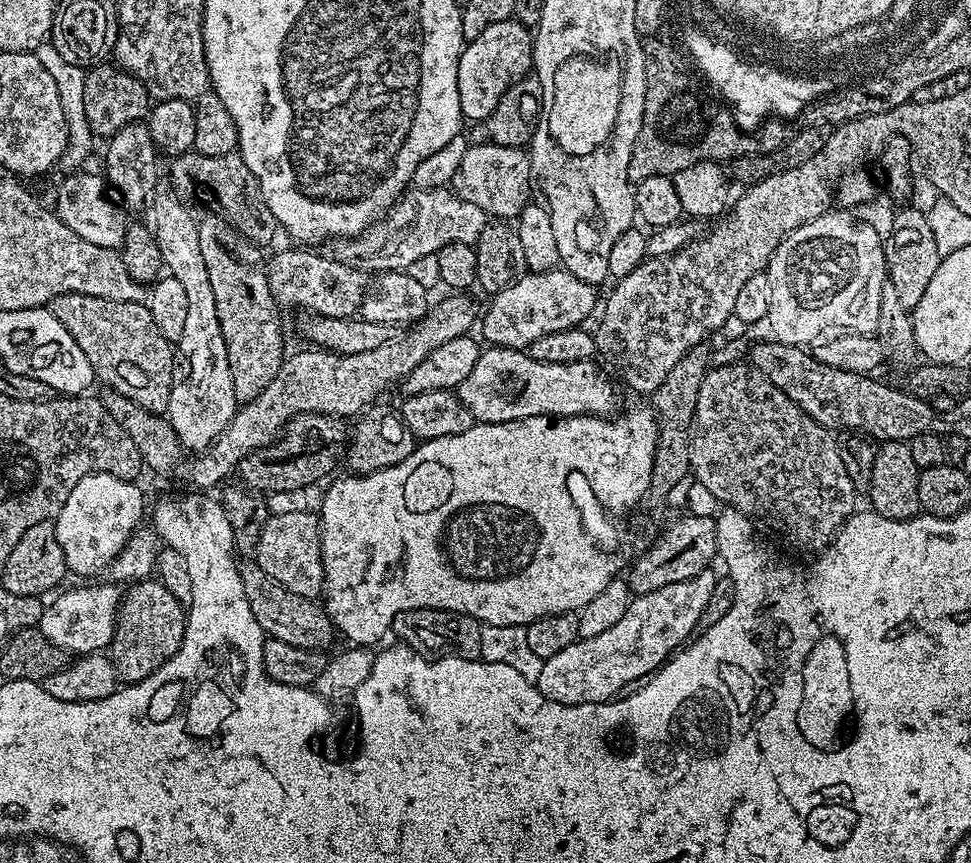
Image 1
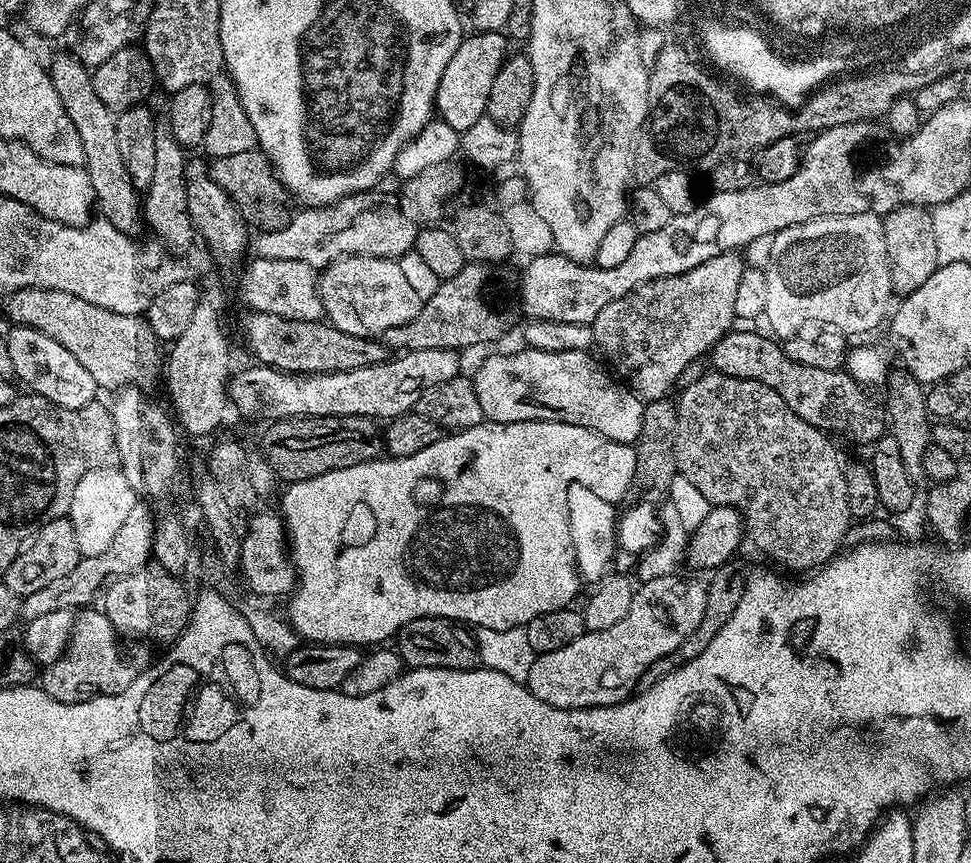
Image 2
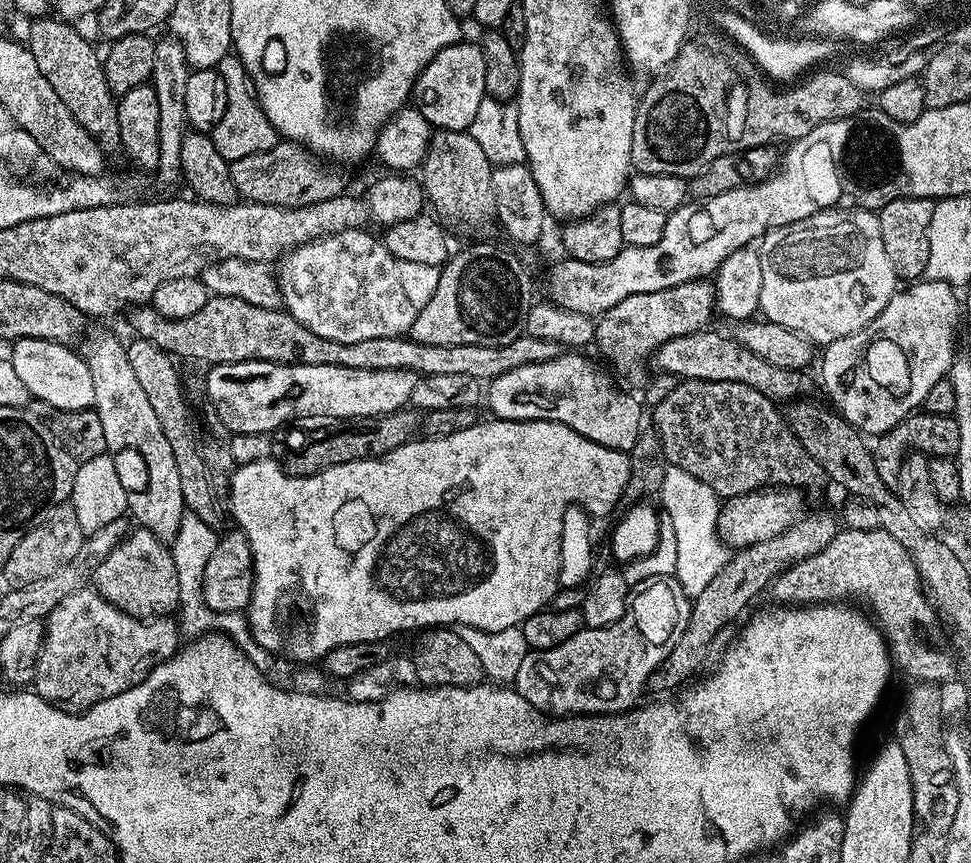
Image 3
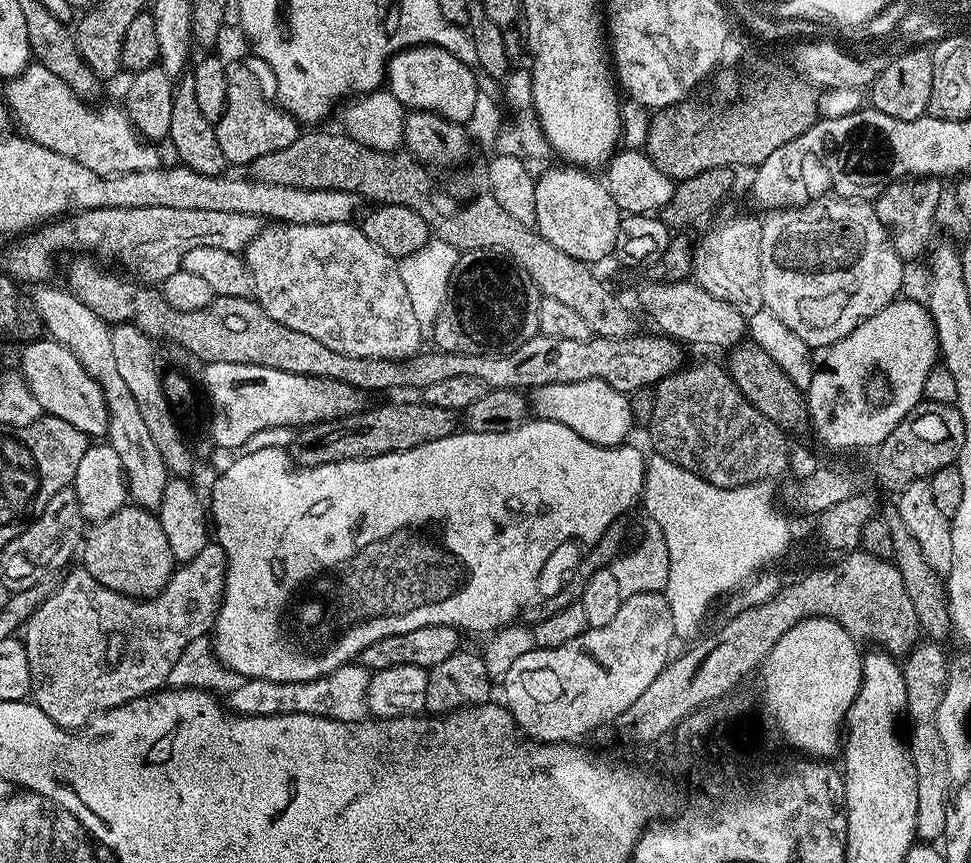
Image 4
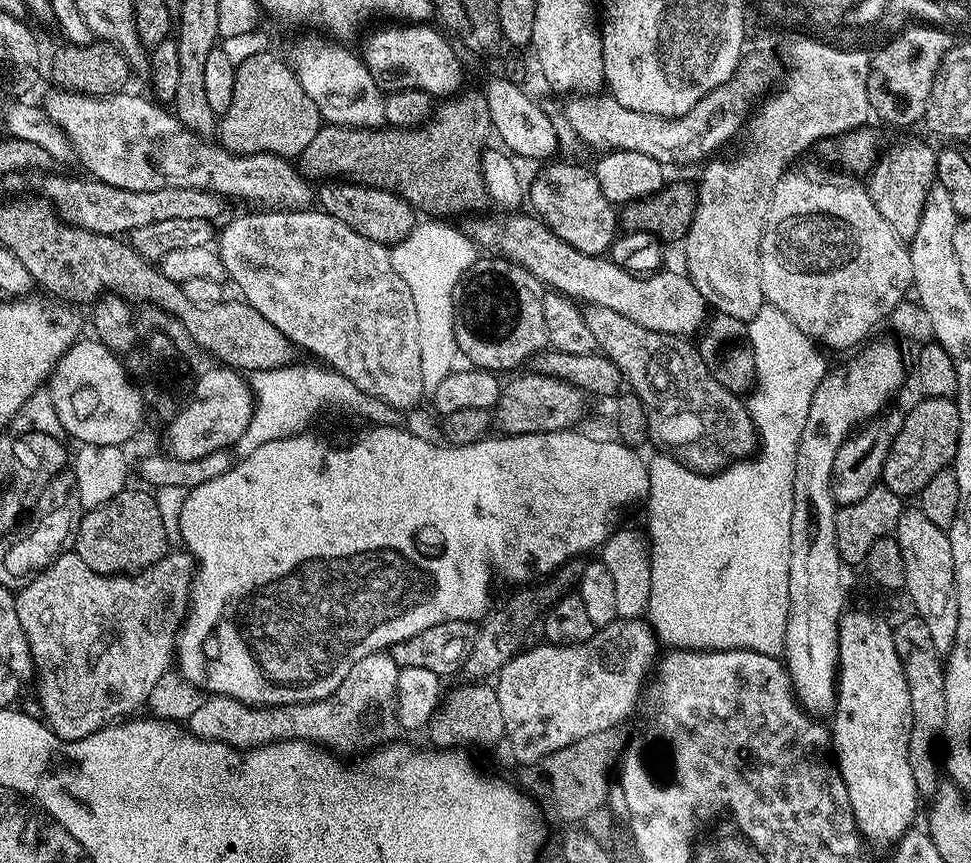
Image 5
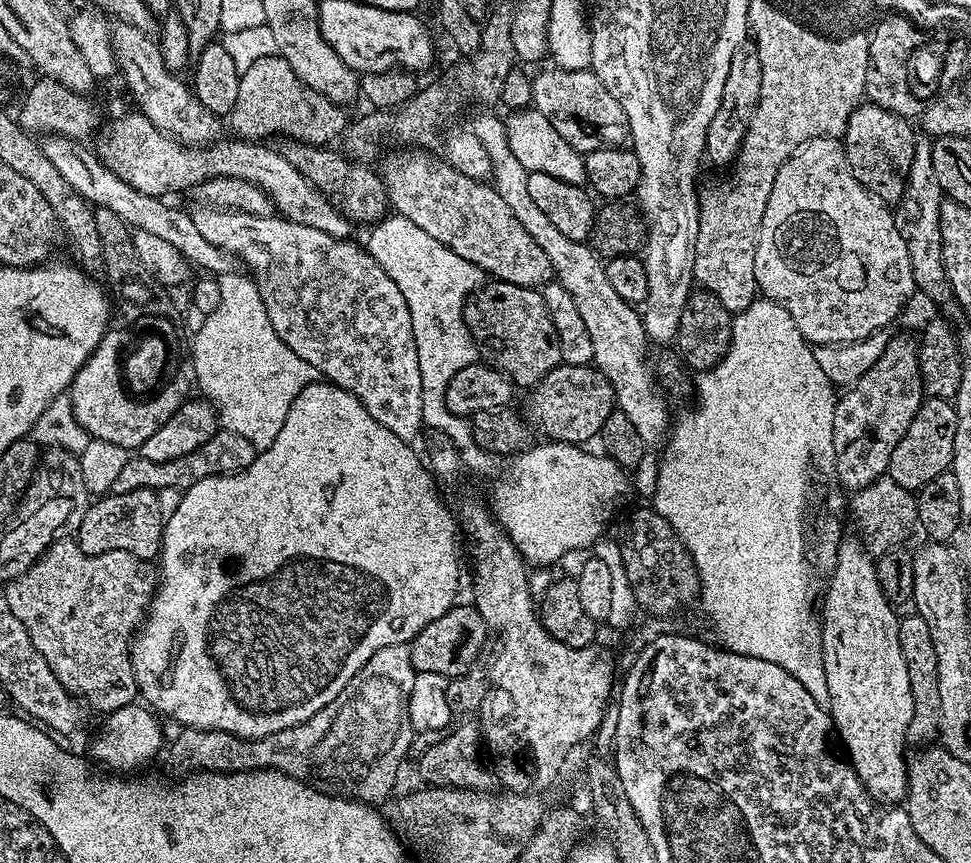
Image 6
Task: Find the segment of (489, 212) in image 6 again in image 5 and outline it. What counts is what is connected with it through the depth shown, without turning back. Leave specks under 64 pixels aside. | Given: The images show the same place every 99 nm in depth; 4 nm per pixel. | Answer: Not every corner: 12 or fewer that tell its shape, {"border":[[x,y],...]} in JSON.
{"border":[[535,215],[476,220],[473,245],[577,302],[686,338],[707,300],[685,273],[636,276]]}

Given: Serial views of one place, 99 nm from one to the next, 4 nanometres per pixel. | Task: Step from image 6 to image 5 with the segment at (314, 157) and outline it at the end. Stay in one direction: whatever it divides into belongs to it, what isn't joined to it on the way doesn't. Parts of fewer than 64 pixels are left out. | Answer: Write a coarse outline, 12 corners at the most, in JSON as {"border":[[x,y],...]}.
{"border":[[336,178],[322,211],[379,244],[407,238],[417,209],[393,192]]}

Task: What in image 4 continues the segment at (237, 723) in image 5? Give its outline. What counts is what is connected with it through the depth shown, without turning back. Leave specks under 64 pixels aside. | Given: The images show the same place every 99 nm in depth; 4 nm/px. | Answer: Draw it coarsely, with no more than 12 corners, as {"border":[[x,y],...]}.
{"border":[[358,662],[310,682],[245,679],[226,704],[242,716],[369,715]]}

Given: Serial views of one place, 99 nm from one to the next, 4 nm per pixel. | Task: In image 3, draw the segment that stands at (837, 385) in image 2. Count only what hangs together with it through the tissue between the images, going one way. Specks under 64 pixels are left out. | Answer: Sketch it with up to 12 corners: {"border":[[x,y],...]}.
{"border":[[731,335],[670,338],[654,353],[681,380],[742,382],[777,402],[803,397],[803,371],[774,366]]}

